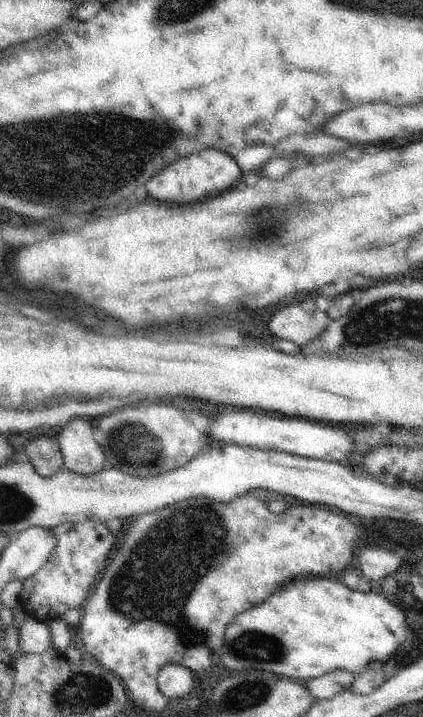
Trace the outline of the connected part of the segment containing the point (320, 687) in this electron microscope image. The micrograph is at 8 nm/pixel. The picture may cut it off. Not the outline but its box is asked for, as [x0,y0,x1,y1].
[306,669,359,700]

